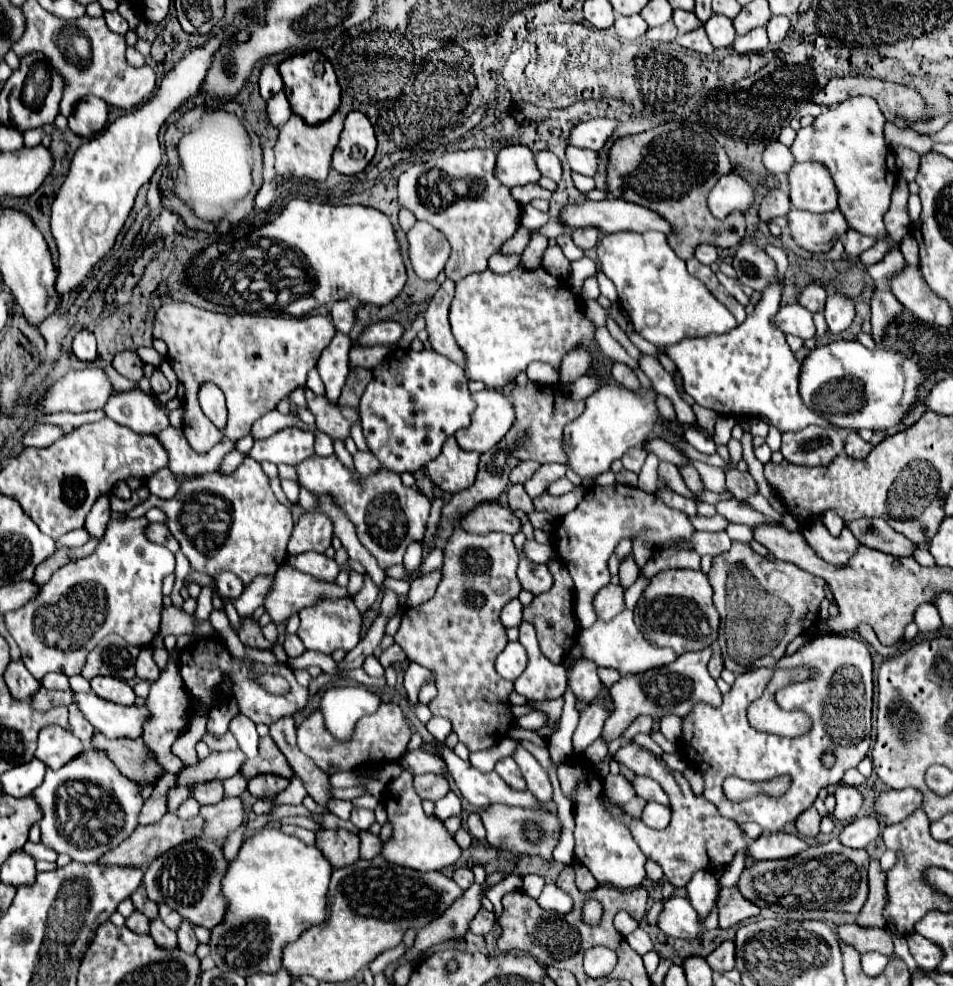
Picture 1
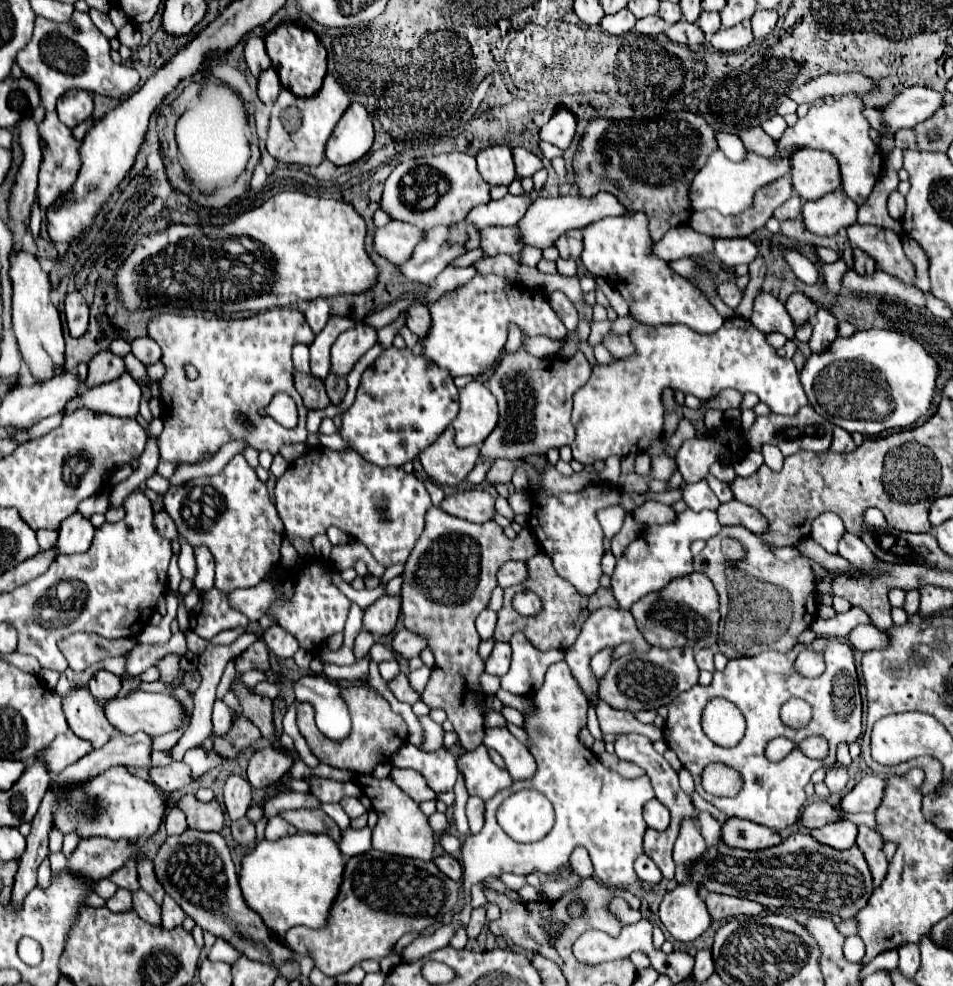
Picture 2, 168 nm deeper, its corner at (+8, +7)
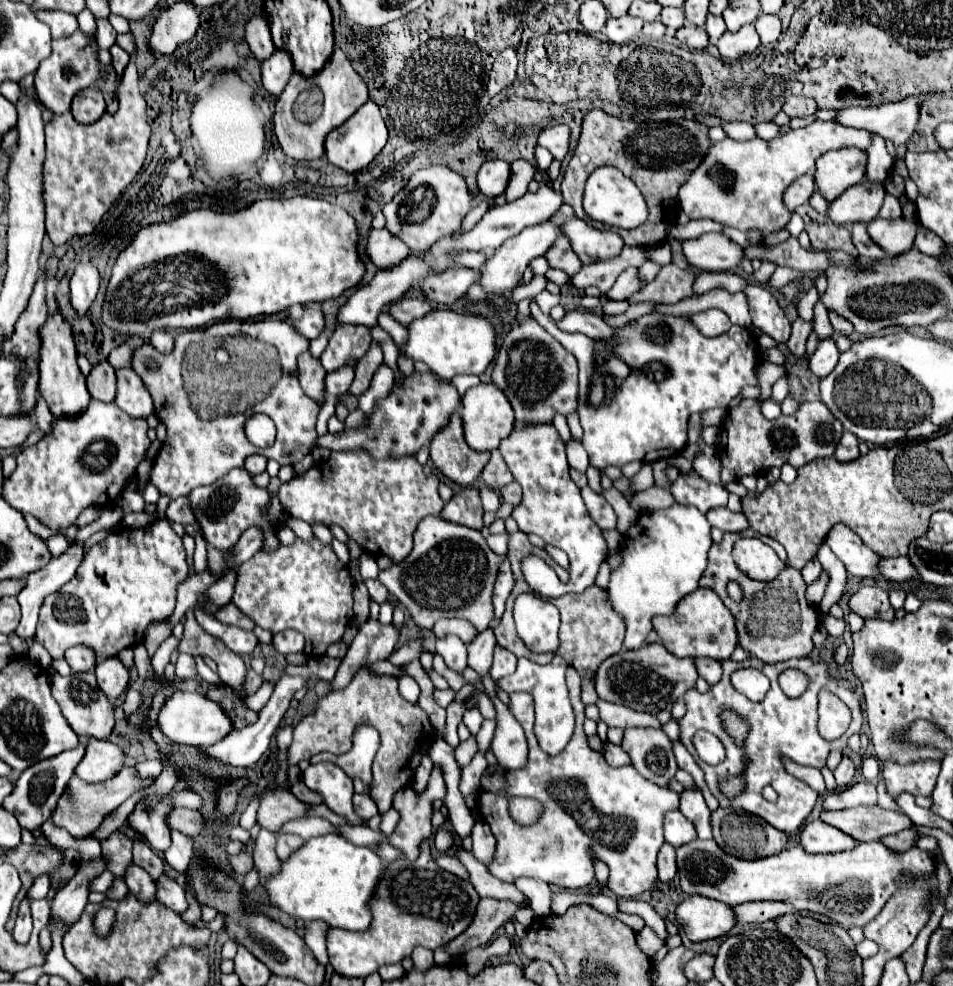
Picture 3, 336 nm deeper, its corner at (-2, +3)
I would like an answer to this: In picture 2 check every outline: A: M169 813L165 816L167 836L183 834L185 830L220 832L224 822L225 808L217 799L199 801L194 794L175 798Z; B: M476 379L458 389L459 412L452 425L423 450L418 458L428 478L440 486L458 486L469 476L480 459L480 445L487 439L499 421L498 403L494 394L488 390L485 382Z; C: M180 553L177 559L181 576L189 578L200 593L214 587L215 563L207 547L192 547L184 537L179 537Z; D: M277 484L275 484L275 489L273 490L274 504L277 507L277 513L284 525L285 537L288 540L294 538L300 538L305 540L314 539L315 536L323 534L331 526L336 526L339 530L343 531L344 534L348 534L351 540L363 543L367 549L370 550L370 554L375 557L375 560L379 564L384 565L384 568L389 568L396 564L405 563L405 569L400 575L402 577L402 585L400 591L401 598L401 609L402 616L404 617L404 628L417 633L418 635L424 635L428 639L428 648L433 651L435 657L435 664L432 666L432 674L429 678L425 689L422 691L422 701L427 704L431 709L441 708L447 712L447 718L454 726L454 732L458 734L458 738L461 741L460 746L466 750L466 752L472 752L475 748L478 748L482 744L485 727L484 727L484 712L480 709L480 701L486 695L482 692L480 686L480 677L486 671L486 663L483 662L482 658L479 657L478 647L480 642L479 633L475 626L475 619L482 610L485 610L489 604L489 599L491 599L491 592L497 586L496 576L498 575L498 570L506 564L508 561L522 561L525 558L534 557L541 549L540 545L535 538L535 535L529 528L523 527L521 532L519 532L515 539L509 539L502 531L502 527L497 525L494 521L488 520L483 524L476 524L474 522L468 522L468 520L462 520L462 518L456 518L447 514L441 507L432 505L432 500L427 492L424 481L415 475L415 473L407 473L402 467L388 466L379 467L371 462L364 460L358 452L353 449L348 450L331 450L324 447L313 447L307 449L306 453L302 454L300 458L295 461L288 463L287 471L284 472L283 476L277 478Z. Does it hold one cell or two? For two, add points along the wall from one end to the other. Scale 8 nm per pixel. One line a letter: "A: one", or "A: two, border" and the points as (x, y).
A: two, border (174, 802), (175, 806), (184, 815), (188, 828)
B: two, border (452, 425), (451, 427), (455, 433), (453, 440), (457, 445), (476, 444), (479, 447)
C: two, border (193, 547), (192, 551), (196, 564), (193, 581)
D: two, border (432, 505), (423, 516), (421, 534), (410, 550), (409, 555), (403, 561)

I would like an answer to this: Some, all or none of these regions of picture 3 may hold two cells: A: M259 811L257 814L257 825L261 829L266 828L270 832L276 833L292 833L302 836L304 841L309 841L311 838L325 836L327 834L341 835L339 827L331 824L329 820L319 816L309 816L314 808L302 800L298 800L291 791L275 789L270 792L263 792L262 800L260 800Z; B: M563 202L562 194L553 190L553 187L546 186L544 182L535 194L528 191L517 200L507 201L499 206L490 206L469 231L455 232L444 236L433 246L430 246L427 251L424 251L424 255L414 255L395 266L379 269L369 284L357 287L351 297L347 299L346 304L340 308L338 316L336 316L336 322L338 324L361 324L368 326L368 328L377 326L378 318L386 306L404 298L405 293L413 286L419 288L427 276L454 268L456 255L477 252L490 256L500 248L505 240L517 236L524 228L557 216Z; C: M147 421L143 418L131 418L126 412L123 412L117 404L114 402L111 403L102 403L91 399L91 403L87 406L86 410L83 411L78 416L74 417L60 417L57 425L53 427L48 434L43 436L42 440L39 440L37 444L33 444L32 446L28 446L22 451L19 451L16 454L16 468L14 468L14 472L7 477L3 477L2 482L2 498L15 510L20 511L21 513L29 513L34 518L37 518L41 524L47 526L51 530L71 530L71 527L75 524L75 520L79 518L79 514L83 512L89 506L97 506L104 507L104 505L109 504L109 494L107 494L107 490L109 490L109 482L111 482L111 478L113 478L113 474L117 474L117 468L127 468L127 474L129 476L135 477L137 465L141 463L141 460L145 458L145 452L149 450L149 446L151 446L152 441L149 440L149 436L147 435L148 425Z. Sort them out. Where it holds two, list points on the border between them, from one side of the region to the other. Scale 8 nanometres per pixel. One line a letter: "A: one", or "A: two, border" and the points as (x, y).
A: two, border (308, 817), (291, 819), (280, 828), (280, 832)
B: one
C: one

